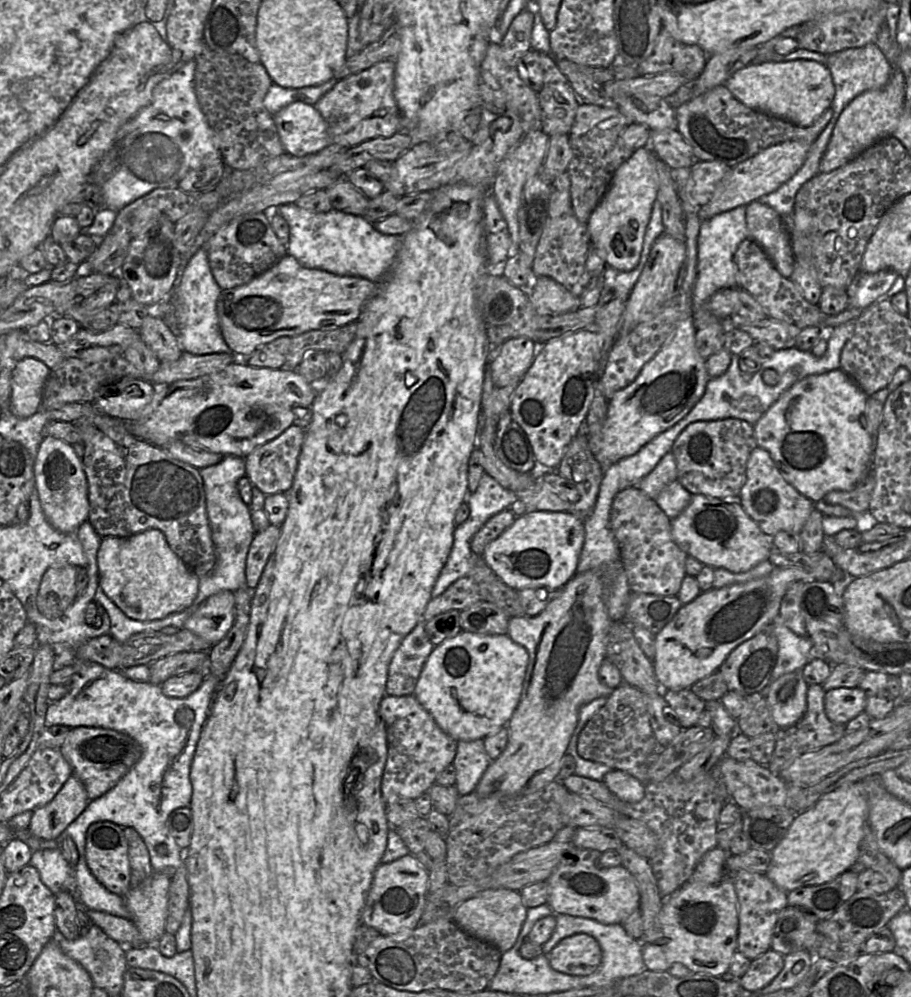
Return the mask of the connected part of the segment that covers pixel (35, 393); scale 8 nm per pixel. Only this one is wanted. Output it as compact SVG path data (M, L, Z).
M33 357L13 362L11 368L9 411L19 418L31 417L41 408L44 387L52 370Z

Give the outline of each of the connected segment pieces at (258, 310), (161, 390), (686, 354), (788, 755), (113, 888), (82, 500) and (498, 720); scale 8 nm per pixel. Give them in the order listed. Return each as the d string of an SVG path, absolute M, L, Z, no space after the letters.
M287 253L247 283L221 290L216 304L221 334L237 357L246 358L280 336L293 337L309 330L333 329L356 321L364 304L377 292L378 287L377 282L367 278L306 268Z
M238 359L214 373L155 385L152 401L143 410L138 421L156 432L155 439L149 442L157 447L181 441L198 450L245 458L254 449L294 424L301 411L311 408L317 393L317 389L296 370L287 367L255 367Z
M686 183L685 189L680 189L679 195L683 202L686 237L686 272L677 296L680 322L670 340L641 369L636 379L615 392L608 400L607 414L601 431L588 437L589 448L604 469L634 455L657 435L683 419L701 399L710 379L706 360L695 346L697 330L692 317L693 290L697 278L697 240L702 220L698 215L698 207L687 195Z
M808 685L807 709L804 716L790 727L776 729L774 753L766 766L772 774L779 776L783 769L804 753L835 743L847 732L844 725L834 723L826 716L824 709L824 695L825 691L821 685Z
M96 822L86 833L85 859L93 876L110 892L124 896L131 888L131 866L123 827Z
M44 436L35 458L34 473L35 487L47 521L60 532L76 532L78 527L87 521L89 500L87 477L83 468L82 459L77 456L72 444L53 436Z
M461 631L435 646L418 679L414 697L456 741L484 739L507 727L522 694L528 651L508 635Z

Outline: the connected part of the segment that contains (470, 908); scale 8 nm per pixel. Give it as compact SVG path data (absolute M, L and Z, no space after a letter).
M491 889L462 902L454 911L452 921L466 933L496 946L501 953L512 949L527 916L519 891Z

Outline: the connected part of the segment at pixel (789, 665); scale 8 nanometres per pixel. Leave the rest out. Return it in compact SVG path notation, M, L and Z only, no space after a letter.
M777 617L772 624L779 650L777 662L771 674L771 682L782 675L801 671L812 658L815 658L813 641L808 635L795 634L781 621L780 617Z

